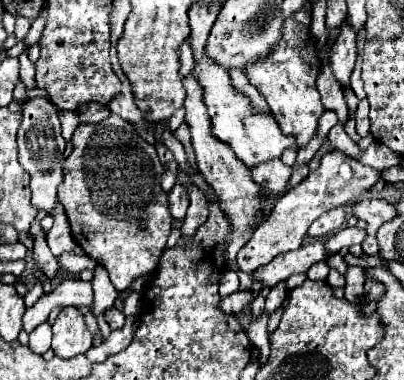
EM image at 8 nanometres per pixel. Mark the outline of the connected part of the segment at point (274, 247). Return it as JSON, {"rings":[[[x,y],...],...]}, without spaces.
{"rings":[[[335,150],[335,152],[325,154],[317,172],[311,172],[301,184],[297,184],[295,188],[291,188],[289,192],[285,192],[281,198],[275,200],[273,212],[265,218],[265,222],[259,224],[259,228],[253,232],[251,240],[237,254],[237,264],[239,264],[241,272],[251,274],[257,268],[269,264],[275,256],[299,248],[307,236],[309,226],[323,212],[343,206],[351,200],[357,200],[361,194],[369,192],[381,178],[383,178],[381,170],[365,166],[343,152]]]}

